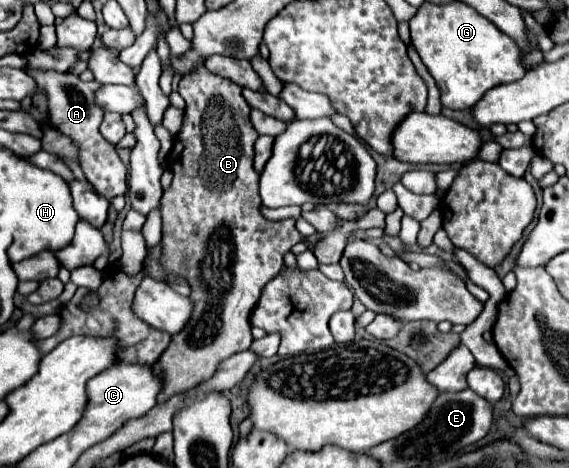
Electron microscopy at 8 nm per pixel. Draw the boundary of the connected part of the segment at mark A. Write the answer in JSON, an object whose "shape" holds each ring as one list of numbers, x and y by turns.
{"shape":[[29,69,25,71,35,79,37,91,47,95,47,115,49,115,49,125,57,129,59,133,67,135,75,145,77,145,77,159,79,165,87,177,89,183,97,189,97,193,105,195,109,201,115,195,125,195,129,189,129,171,125,163,119,159,115,147,103,139,99,133,99,125,103,121,105,111,95,103,95,91,99,91,103,85,99,81,81,81,79,75,65,71,45,71,45,69]]}

